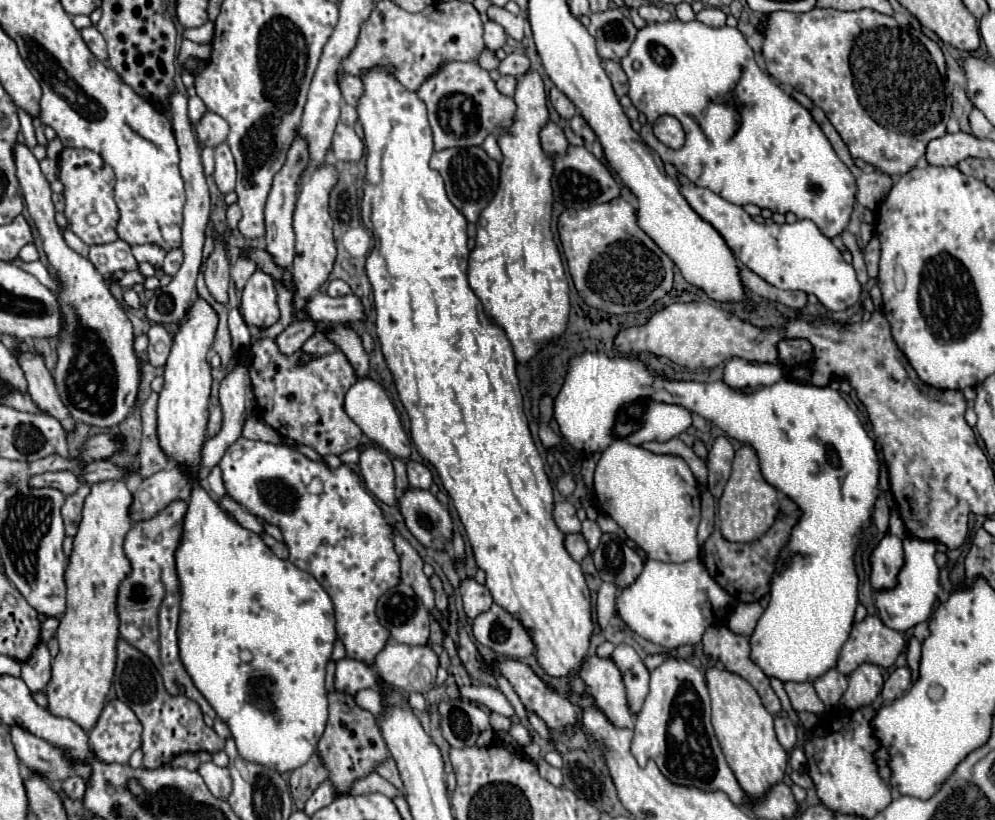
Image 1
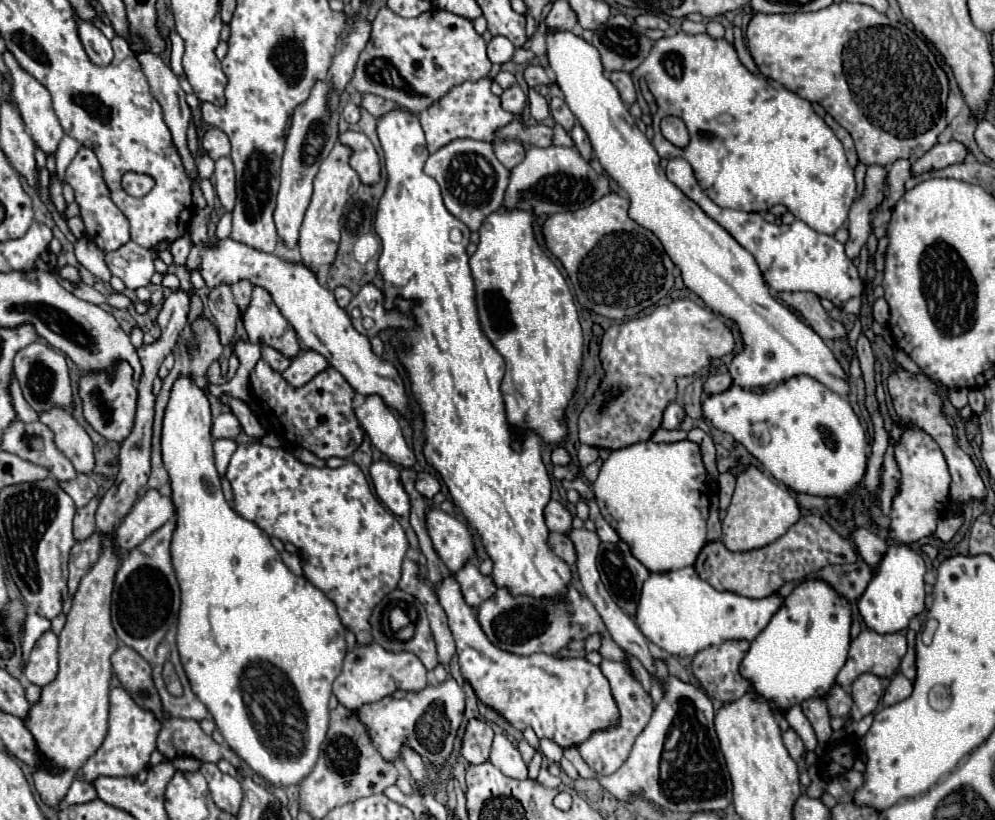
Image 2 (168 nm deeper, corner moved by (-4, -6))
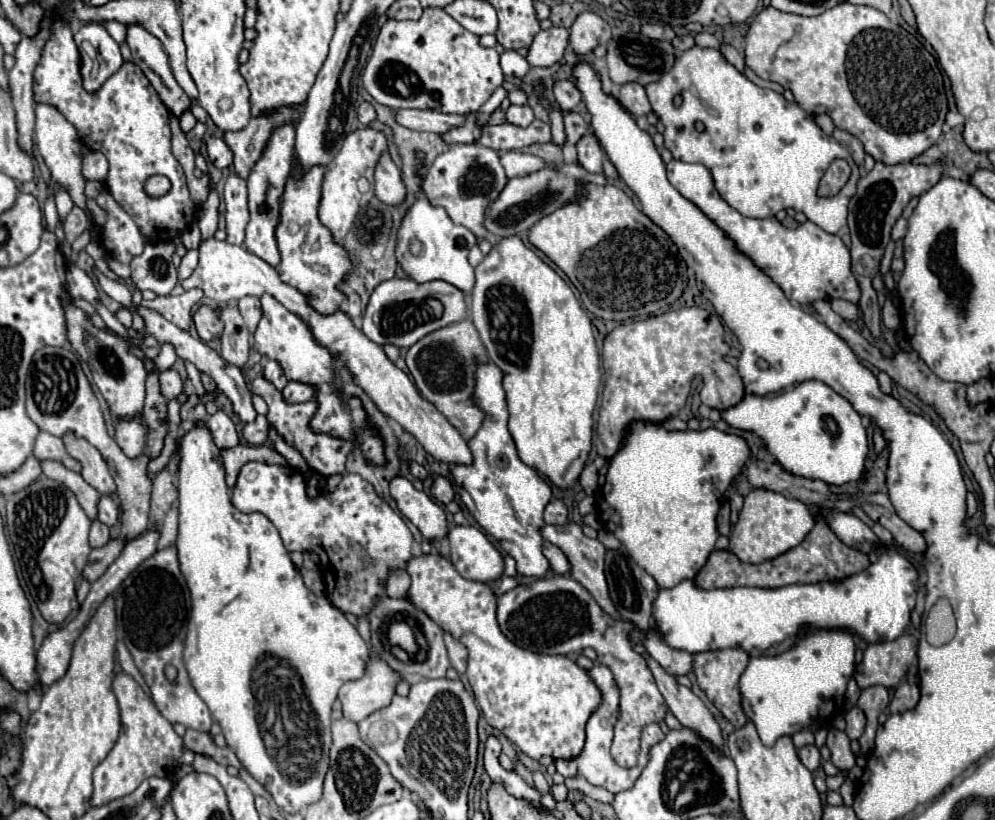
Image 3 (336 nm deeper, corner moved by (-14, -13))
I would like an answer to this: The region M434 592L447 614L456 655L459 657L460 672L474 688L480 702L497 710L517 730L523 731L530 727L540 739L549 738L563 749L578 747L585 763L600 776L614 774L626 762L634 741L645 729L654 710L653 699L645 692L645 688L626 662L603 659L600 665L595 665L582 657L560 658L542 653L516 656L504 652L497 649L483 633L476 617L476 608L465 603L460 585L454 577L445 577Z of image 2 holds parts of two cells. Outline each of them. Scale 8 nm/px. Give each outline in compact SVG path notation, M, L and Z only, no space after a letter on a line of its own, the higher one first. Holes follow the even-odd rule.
M445 577L434 592L447 614L462 676L474 688L479 701L497 710L514 728L523 731L530 727L540 739L549 738L566 749L578 747L600 730L618 726L619 708L600 665L582 657L560 658L542 653L516 656L497 649L483 633L476 608L465 603L454 577Z
M603 659L600 662L600 668L611 686L613 698L616 699L620 713L620 723L618 726L609 728L609 730L596 732L592 735L592 738L580 744L578 750L585 763L593 771L600 776L610 776L626 762L634 741L639 733L645 729L645 725L648 724L651 718L654 704L650 694L645 692L645 688L641 686L641 682L635 677L633 671L631 671L632 668L626 662Z

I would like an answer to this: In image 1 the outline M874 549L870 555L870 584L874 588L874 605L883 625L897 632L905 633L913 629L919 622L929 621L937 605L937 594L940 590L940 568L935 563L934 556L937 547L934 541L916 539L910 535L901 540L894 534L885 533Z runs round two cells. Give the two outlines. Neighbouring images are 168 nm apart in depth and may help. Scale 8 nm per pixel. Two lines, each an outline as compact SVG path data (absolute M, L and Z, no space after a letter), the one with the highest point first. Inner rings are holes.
M885 533L874 549L870 555L872 588L874 591L894 588L903 565L903 541L894 534Z
M910 535L902 541L904 559L897 574L896 585L894 588L874 591L874 605L884 626L905 633L919 622L929 621L934 613L940 590L940 568L935 563L937 547L934 541L916 539Z

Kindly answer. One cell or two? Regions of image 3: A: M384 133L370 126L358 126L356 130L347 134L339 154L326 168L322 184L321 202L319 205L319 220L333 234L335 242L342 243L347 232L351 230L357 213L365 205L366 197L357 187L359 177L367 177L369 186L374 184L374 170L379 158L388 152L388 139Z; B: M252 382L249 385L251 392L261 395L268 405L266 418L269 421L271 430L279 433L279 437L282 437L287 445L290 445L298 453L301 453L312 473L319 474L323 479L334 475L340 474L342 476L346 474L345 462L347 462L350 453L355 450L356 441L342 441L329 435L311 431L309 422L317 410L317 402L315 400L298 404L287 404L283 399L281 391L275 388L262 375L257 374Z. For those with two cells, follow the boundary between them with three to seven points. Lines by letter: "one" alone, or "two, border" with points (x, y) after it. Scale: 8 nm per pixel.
A: one
B: one

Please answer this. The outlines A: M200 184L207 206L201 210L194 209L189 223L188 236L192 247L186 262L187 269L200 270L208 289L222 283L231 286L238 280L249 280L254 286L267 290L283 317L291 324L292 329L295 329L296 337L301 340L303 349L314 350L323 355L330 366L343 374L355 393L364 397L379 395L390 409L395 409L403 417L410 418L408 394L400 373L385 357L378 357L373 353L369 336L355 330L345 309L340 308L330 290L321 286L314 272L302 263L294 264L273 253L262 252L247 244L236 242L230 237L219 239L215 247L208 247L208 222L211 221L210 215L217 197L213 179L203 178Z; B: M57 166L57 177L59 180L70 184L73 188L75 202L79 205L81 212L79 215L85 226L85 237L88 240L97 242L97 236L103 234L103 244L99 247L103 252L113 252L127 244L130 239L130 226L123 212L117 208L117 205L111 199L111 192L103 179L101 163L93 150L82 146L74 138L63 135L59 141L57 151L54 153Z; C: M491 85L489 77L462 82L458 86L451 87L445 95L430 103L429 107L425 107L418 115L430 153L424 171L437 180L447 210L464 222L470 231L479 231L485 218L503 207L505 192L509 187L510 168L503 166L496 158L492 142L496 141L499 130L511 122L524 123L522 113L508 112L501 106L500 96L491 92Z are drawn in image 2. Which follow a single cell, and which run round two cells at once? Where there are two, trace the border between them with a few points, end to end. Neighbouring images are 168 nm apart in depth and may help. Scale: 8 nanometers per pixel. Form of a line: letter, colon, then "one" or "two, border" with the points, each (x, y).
A: one
B: two, border (82, 147), (76, 152), (66, 167), (63, 181)
C: two, border (491, 143), (489, 141), (473, 140), (469, 137), (460, 137), (430, 154)

